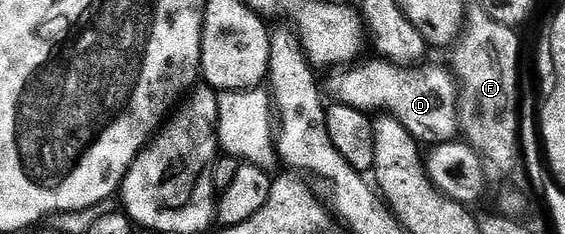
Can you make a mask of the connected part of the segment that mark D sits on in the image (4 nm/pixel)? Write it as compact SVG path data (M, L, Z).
M383 59L371 60L361 60L351 67L333 68L329 72L332 74L323 78L323 92L328 97L332 96L331 100L335 104L354 107L369 115L385 111L389 116L398 119L402 127L406 127L406 131L410 131L410 135L421 143L448 143L455 138L452 136L460 133L458 86L447 68L401 69Z

